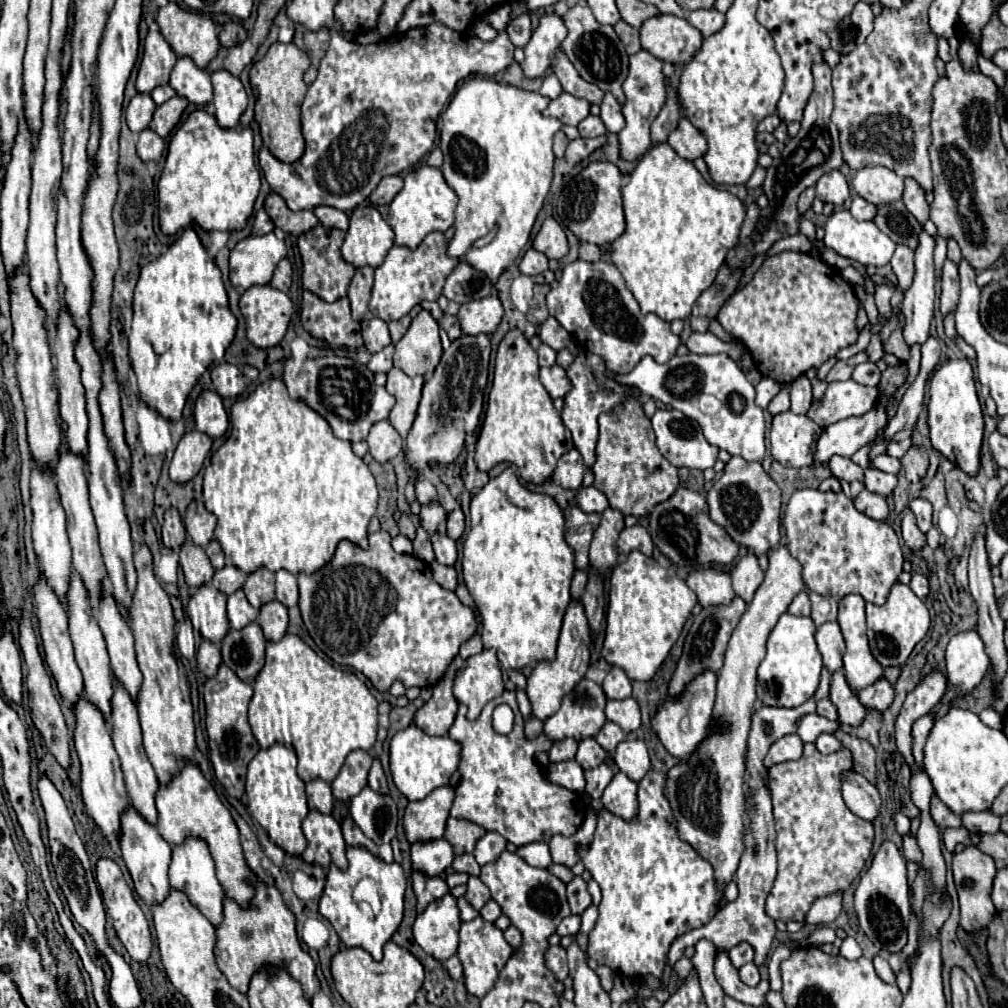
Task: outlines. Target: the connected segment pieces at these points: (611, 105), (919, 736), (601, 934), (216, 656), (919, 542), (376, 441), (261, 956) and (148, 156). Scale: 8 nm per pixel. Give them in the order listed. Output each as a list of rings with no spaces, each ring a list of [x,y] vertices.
[[[605,93],[605,99],[601,103],[601,119],[607,127],[607,131],[611,133],[619,133],[623,127],[625,127],[625,117],[621,113],[621,103],[611,95],[611,93]]]
[[[927,713],[925,717],[919,717],[913,723],[913,729],[911,729],[911,733],[913,733],[913,757],[915,757],[917,765],[921,765],[921,767],[923,767],[923,757],[925,757],[923,755],[925,741],[929,737],[929,731],[931,731],[933,723],[935,723],[935,717],[931,713]]]
[[[649,769],[645,773],[645,777],[639,781],[637,803],[639,811],[631,821],[625,821],[607,809],[599,809],[593,841],[587,847],[577,849],[585,869],[593,875],[603,893],[599,903],[599,919],[589,933],[587,955],[599,965],[611,967],[615,973],[629,977],[641,977],[649,973],[661,979],[665,955],[671,943],[679,935],[697,929],[713,919],[719,893],[713,881],[713,867],[677,833],[677,823],[673,821],[669,799],[665,797],[665,775],[661,771]]]
[[[203,641],[197,649],[197,665],[199,665],[199,671],[207,679],[215,677],[219,665],[221,665],[221,647],[211,641]]]
[[[911,511],[905,513],[905,517],[901,521],[901,529],[903,529],[903,539],[911,547],[911,551],[921,551],[923,545],[925,545],[925,535],[919,531]]]
[[[389,421],[375,423],[369,431],[367,443],[369,443],[369,453],[379,463],[391,461],[403,449],[403,439],[393,429],[393,425],[389,425]]]
[[[255,879],[255,897],[251,901],[251,909],[241,909],[233,899],[225,899],[223,903],[223,923],[217,929],[217,945],[215,957],[217,965],[231,983],[233,989],[247,993],[251,977],[263,967],[263,963],[285,967],[287,973],[303,985],[305,997],[311,1001],[317,991],[321,991],[319,977],[315,975],[315,961],[307,951],[303,951],[297,931],[295,931],[295,915],[283,903],[281,893],[275,887],[265,885]]]
[[[145,129],[139,135],[139,143],[137,143],[137,155],[141,157],[141,161],[159,161],[165,149],[165,141],[151,129]]]

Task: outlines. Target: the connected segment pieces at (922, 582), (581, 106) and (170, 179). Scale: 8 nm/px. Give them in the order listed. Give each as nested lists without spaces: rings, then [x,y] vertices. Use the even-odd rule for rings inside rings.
[[[913,573],[911,575],[911,583],[909,583],[911,591],[917,595],[917,597],[925,597],[929,593],[929,583],[927,583],[927,577],[925,575],[919,575],[919,573]]]
[[[561,93],[557,99],[549,103],[549,107],[543,111],[545,117],[555,117],[563,125],[579,125],[589,115],[589,101],[575,97],[571,93]]]
[[[195,111],[169,141],[165,167],[157,183],[159,225],[165,235],[175,235],[191,225],[207,233],[241,231],[253,213],[261,185],[253,155],[251,129],[221,129],[207,111]]]

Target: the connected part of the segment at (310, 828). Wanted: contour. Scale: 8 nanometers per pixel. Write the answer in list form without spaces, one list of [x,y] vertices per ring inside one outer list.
[[[309,811],[303,821],[303,833],[309,841],[309,847],[315,851],[317,865],[337,865],[341,871],[347,869],[347,845],[341,833],[341,825],[331,815]]]

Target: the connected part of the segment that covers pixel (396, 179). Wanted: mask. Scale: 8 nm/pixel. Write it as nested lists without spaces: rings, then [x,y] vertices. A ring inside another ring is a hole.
[[[389,175],[383,177],[381,183],[377,185],[377,189],[371,193],[371,203],[373,205],[389,205],[393,201],[393,197],[401,191],[403,179],[399,175]]]

